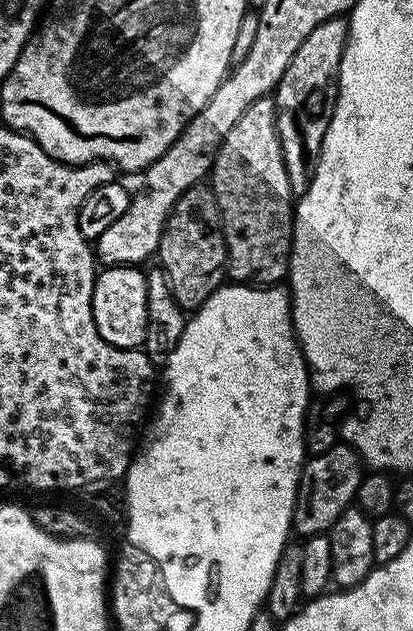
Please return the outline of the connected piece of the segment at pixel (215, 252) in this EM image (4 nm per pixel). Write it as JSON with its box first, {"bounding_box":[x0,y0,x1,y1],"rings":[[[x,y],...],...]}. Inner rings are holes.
{"bounding_box":[155,183,227,311],"rings":[[[202,183],[193,185],[175,203],[169,212],[161,242],[155,254],[160,268],[171,283],[171,291],[186,311],[196,311],[210,295],[220,289],[227,277],[225,236],[221,230],[221,212],[212,188]]]}

